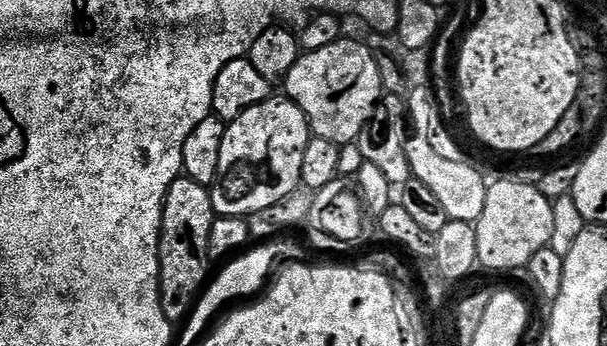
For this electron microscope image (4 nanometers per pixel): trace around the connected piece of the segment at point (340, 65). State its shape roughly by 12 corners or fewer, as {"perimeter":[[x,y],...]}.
{"perimeter":[[342,36],[302,53],[284,93],[312,137],[356,143],[383,98],[379,59]]}

